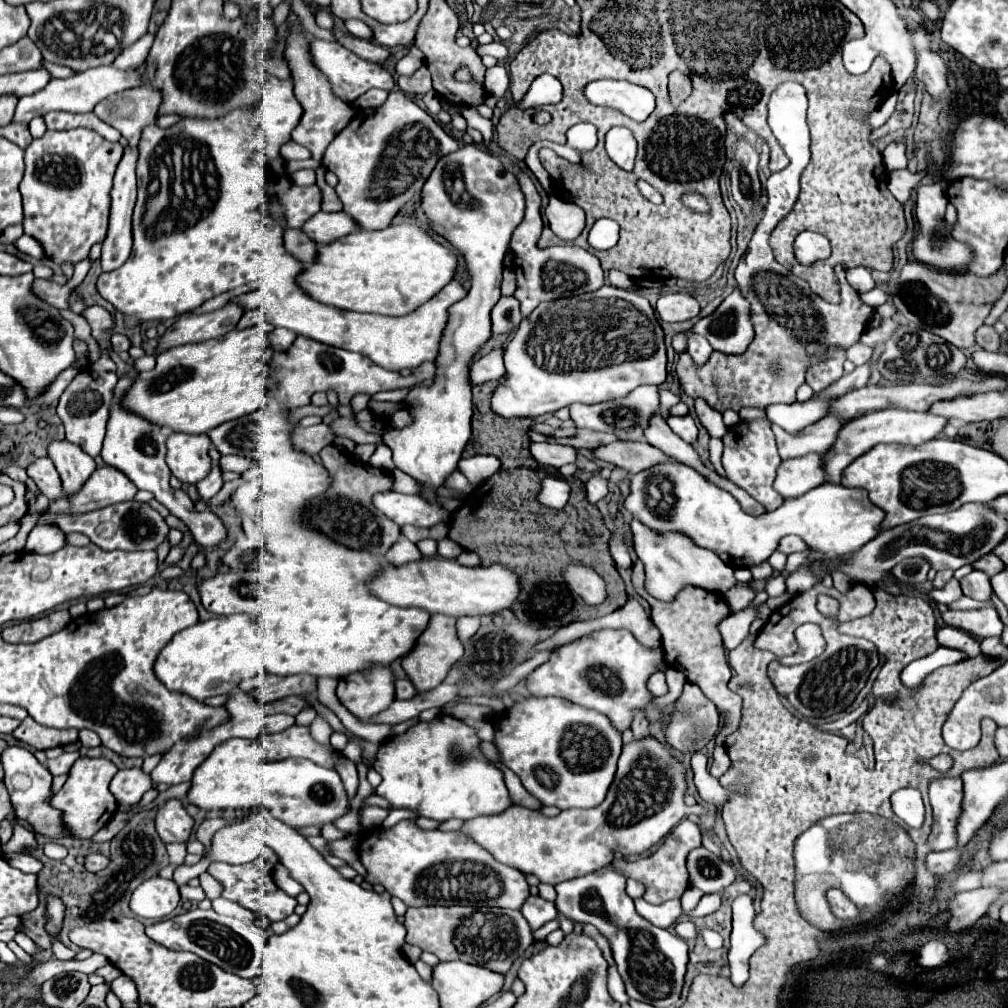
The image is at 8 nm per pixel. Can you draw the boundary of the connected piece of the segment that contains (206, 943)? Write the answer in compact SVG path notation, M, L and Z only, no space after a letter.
M195 908L195 910L189 910L175 918L147 926L145 934L151 940L155 940L171 950L193 952L193 954L201 956L203 960L217 964L225 972L237 974L241 978L261 976L261 954L267 944L267 934L265 934L265 930L257 928L253 922L241 922L241 920L235 920L229 916L219 916L213 910Z

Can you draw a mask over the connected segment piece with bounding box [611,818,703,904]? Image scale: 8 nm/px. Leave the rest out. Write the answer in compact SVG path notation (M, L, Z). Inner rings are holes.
M681 820L679 826L675 826L667 838L659 844L659 848L651 854L651 856L645 856L645 858L637 858L637 860L613 860L611 866L617 870L617 872L623 872L623 876L627 878L633 878L633 880L639 880L643 882L645 886L645 894L643 898L651 904L661 904L665 900L673 900L673 898L681 898L683 892L687 890L687 854L693 850L693 848L699 848L701 846L701 828L691 822L691 820Z

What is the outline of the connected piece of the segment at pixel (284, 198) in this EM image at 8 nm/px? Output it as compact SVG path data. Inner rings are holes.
M293 184L291 190L271 190L285 210L285 220L289 228L299 228L305 220L321 210L321 190L317 184L299 188Z

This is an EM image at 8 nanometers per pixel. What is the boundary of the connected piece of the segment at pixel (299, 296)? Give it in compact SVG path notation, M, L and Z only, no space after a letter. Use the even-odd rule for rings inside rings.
M293 274L293 290L291 294L291 304L283 306L269 306L265 310L265 320L273 326L287 328L299 336L307 336L311 340L317 340L321 344L337 346L343 350L359 352L367 356L371 362L379 364L381 368L387 370L403 370L403 368L417 368L425 360L435 360L437 356L437 340L439 334L447 322L447 308L461 298L465 298L465 290L459 282L451 280L445 284L427 304L421 304L415 312L393 318L393 316L381 316L381 314L359 314L359 312L347 312L339 310L335 306L327 306L321 302L311 300L297 284L295 284L295 274Z

